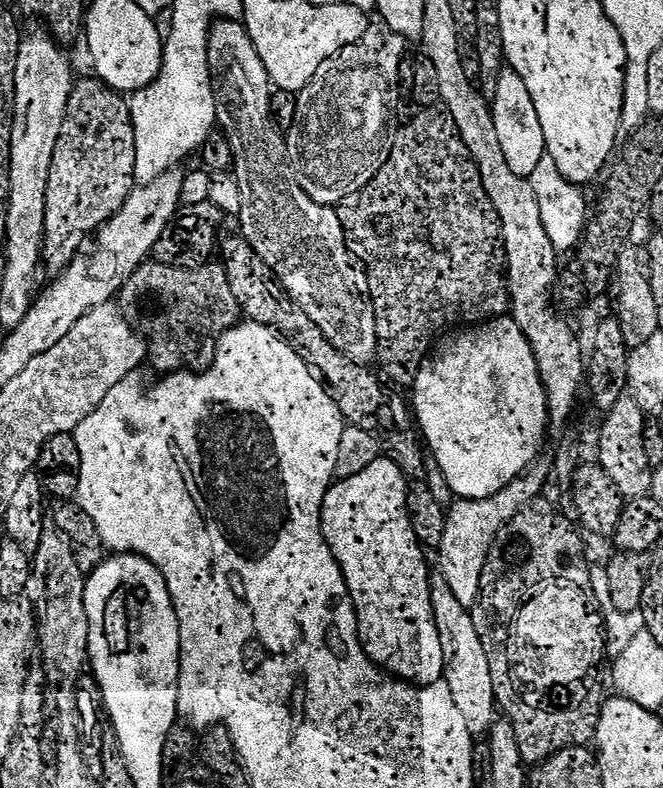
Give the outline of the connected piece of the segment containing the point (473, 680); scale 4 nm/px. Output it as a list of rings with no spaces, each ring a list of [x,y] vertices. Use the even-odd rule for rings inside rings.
[[[440,582],[432,589],[432,613],[442,642],[444,659],[442,679],[450,686],[450,694],[454,694],[454,702],[462,718],[466,718],[466,726],[470,731],[473,734],[487,733],[490,729],[490,718],[498,716],[498,709],[489,659],[486,658],[485,647],[482,646],[482,641],[474,628],[470,611],[454,598],[447,584]]]

